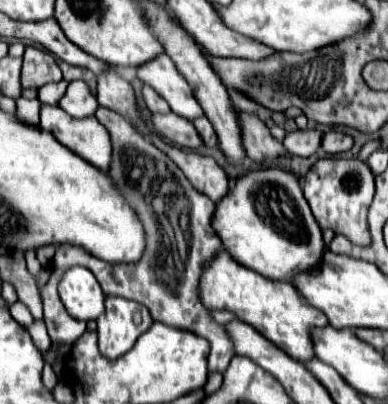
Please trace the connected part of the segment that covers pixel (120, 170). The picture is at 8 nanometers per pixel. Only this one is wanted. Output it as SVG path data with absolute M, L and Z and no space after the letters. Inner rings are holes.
M99 107L95 117L111 135L113 155L107 175L111 177L113 185L119 189L119 193L125 197L125 201L131 205L131 209L137 213L139 221L143 223L145 239L147 239L145 253L135 263L113 265L93 257L91 253L85 253L85 249L79 249L77 245L59 245L53 257L51 279L45 285L45 289L41 289L43 319L49 337L57 343L69 345L83 335L83 323L71 319L57 293L57 285L65 275L65 271L69 267L81 265L91 269L91 273L101 283L105 295L137 301L149 309L153 321L205 337L211 343L209 373L223 373L233 357L233 343L229 341L225 327L217 325L211 319L211 311L201 305L197 293L203 263L213 259L217 251L223 249L221 239L213 233L211 227L215 203L203 193L199 193L181 173L181 169L147 137L143 137L137 129L133 129L133 125L127 119L105 107Z

